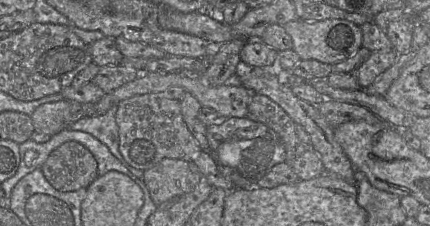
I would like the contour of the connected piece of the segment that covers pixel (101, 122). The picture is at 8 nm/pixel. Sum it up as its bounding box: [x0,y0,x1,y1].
[68,106,125,164]

